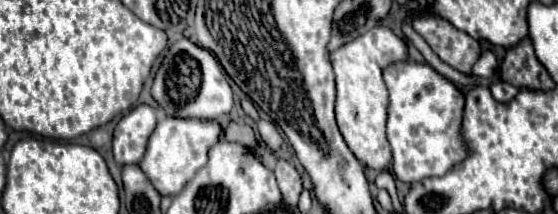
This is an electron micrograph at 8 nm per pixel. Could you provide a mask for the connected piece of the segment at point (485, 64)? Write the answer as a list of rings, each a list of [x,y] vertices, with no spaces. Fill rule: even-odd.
[[[484,50],[478,58],[478,62],[472,66],[472,72],[482,78],[492,78],[496,74],[496,70],[498,70],[498,62],[490,50]]]

